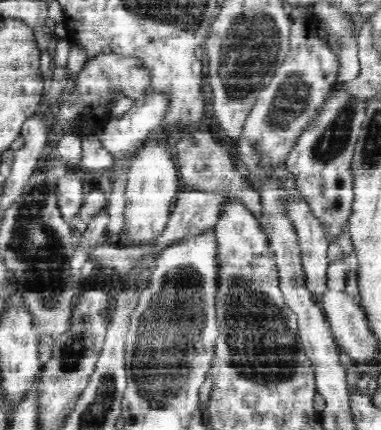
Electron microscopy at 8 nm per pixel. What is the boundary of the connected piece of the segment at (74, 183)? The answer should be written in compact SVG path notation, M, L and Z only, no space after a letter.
M67 173L64 177L55 178L54 192L56 192L56 203L62 217L70 222L72 217L78 213L82 199L84 199L84 185L80 175Z

